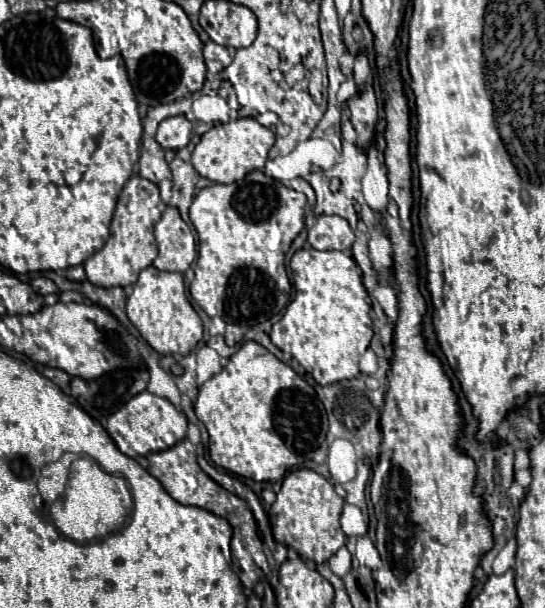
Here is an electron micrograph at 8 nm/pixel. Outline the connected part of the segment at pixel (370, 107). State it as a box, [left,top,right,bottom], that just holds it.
[348,87,378,151]

